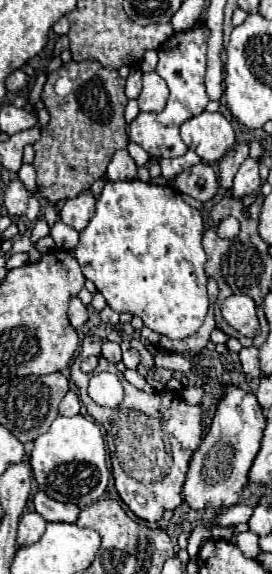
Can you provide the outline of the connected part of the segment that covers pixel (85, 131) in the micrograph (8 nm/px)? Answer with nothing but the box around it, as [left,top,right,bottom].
[33,60,127,204]

